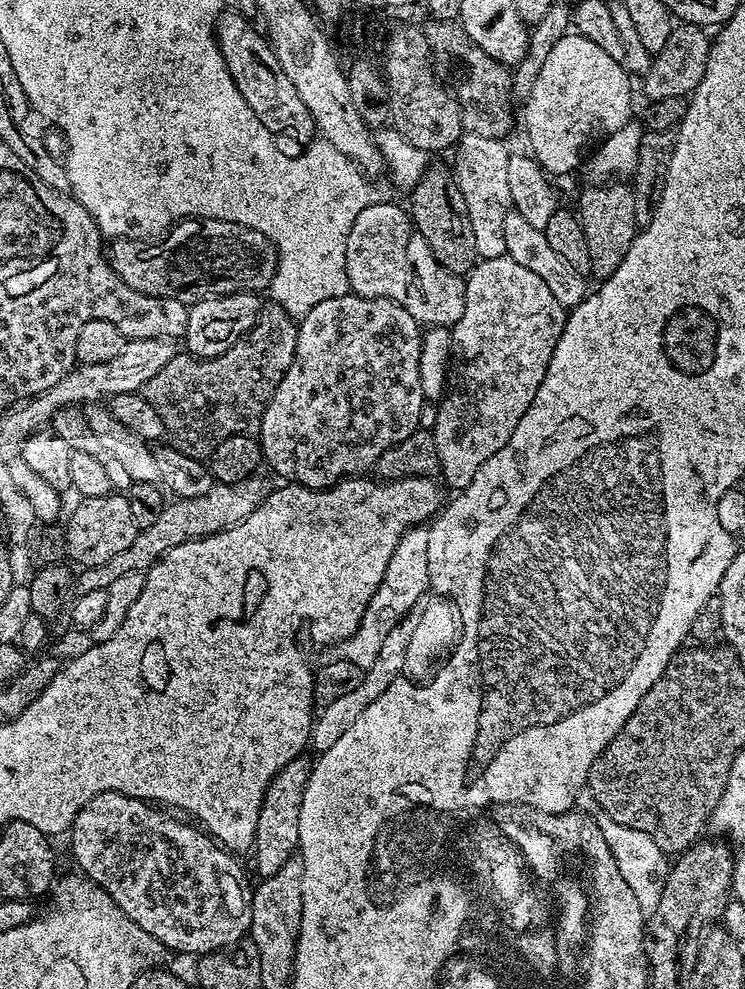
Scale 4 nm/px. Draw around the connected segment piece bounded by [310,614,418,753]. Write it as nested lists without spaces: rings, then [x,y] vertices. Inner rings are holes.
[[[412,614],[399,620],[395,624],[394,629],[390,630],[390,634],[386,636],[385,641],[382,642],[382,649],[379,650],[379,656],[374,660],[373,666],[365,671],[361,685],[353,693],[338,698],[330,706],[319,711],[319,714],[313,721],[312,735],[310,737],[311,747],[313,749],[316,748],[315,751],[317,753],[325,752],[331,746],[334,746],[338,739],[342,738],[342,735],[346,734],[347,730],[350,730],[354,722],[358,720],[359,715],[362,714],[362,711],[366,710],[367,706],[370,706],[375,699],[380,698],[393,682],[403,675],[406,649],[408,649],[408,643],[416,629],[417,623],[417,617]]]

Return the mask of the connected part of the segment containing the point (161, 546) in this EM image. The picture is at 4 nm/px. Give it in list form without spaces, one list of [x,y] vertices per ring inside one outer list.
[[[257,474],[250,478],[242,478],[242,482],[233,484],[213,483],[212,488],[202,498],[186,498],[185,500],[176,498],[165,503],[162,514],[158,514],[157,520],[151,526],[139,529],[134,542],[126,546],[126,550],[114,554],[114,558],[102,562],[102,566],[83,569],[75,577],[75,591],[79,595],[86,595],[91,591],[106,590],[110,582],[115,582],[121,574],[144,572],[151,568],[167,552],[174,550],[174,546],[182,546],[191,540],[201,540],[238,526],[246,518],[250,518],[250,514],[254,514],[254,510],[258,510],[262,502],[268,500],[268,495],[272,491],[274,491],[274,484],[271,484],[264,474]]]

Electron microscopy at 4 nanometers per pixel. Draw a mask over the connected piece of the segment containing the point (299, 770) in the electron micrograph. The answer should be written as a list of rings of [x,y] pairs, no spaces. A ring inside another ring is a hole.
[[[307,758],[292,760],[276,776],[273,776],[258,816],[256,841],[250,849],[250,856],[256,859],[256,868],[261,877],[278,874],[288,859],[297,855],[300,847],[298,818],[302,818],[302,794],[312,773],[313,761]]]

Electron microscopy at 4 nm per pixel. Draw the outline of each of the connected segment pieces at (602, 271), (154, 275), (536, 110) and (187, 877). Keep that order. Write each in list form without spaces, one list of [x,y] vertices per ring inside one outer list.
[[[600,182],[597,188],[588,188],[580,196],[578,217],[585,232],[587,249],[590,250],[590,273],[603,282],[611,278],[614,270],[622,266],[622,258],[634,242],[638,225],[634,214],[635,194],[624,182]]]
[[[218,216],[179,221],[159,242],[113,239],[107,245],[106,255],[114,274],[118,274],[118,278],[122,278],[122,282],[126,282],[130,290],[138,290],[147,296],[170,298],[189,306],[200,300],[213,300],[239,292],[263,293],[263,288],[264,291],[271,289],[278,263],[276,246],[270,242],[270,238],[266,238],[266,234]]]
[[[569,32],[564,37],[560,38],[556,45],[552,47],[547,59],[545,60],[542,69],[536,78],[536,82],[532,88],[527,99],[524,101],[524,122],[526,124],[526,132],[528,134],[528,140],[530,142],[531,155],[539,163],[540,167],[549,175],[554,174],[568,174],[570,173],[580,162],[580,156],[584,148],[592,141],[593,144],[606,138],[609,134],[618,131],[624,125],[626,125],[631,118],[632,114],[632,78],[631,75],[625,71],[624,65],[621,61],[618,61],[610,57],[610,54],[604,53],[603,49],[599,49],[594,42],[591,42],[588,38],[582,38],[581,35],[575,32]]]
[[[103,792],[94,798],[90,798],[90,802],[86,802],[86,806],[82,806],[82,810],[74,818],[70,829],[72,856],[76,859],[77,866],[81,868],[77,869],[87,879],[94,881],[101,890],[105,891],[122,910],[122,914],[126,914],[126,918],[130,918],[139,928],[146,930],[146,934],[151,939],[157,940],[159,944],[163,944],[169,953],[185,952],[186,955],[192,956],[191,958],[199,958],[205,956],[208,952],[222,952],[225,948],[241,943],[249,935],[253,889],[250,885],[248,886],[248,880],[244,877],[239,862],[236,861],[239,859],[217,844],[207,832],[193,826],[191,823],[188,823],[189,825],[183,824],[182,821],[175,820],[174,817],[167,816],[167,814],[172,815],[159,807],[153,806],[147,800],[139,800],[121,792]]]

